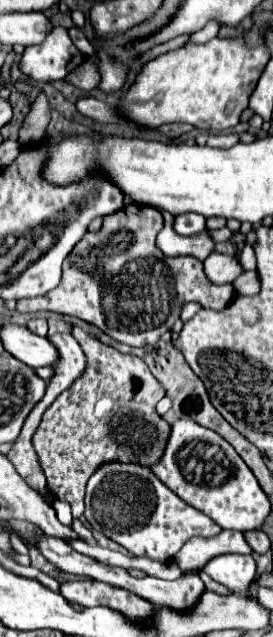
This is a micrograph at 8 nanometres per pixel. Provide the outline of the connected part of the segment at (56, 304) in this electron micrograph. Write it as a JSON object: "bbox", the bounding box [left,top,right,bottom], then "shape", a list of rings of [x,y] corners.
{"bbox":[17,203,233,347],"shape":[[[131,203],[111,215],[105,215],[101,229],[97,233],[87,233],[65,259],[61,283],[53,291],[49,291],[49,295],[21,299],[17,303],[17,311],[55,311],[79,317],[91,325],[97,325],[101,331],[105,331],[109,337],[121,343],[127,343],[131,347],[147,347],[157,343],[165,331],[171,331],[173,323],[181,315],[181,307],[189,301],[197,301],[205,309],[225,309],[233,299],[233,285],[209,283],[209,279],[203,273],[201,261],[195,257],[165,257],[155,245],[155,237],[161,229],[163,215],[153,207]]]}

